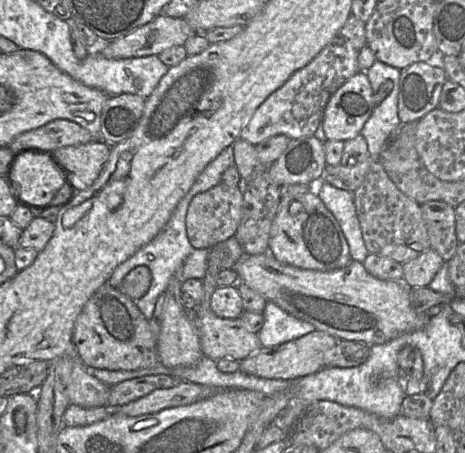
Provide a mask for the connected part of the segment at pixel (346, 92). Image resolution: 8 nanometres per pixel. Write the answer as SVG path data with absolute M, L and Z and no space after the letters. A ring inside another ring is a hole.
M358 72L330 97L321 126L327 140L358 136L374 109L374 92L365 72Z

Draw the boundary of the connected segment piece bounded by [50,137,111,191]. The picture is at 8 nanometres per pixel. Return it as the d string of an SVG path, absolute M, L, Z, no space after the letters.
M101 137L95 139L87 144L50 149L56 160L68 171L77 191L86 190L95 182L109 158L111 146Z

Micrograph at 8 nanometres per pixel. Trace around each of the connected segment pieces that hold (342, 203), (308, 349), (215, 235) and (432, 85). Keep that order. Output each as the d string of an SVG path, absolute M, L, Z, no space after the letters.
M325 181L311 192L320 198L339 223L349 246L351 260L363 263L369 252L362 238L353 193L336 188Z
M315 330L305 336L275 347L259 348L249 357L239 361L239 371L266 379L293 380L295 378L302 378L324 368L325 352L334 347L338 342L339 340L334 336Z
M220 182L209 190L194 196L186 214L187 237L194 249L210 249L235 236L242 217L242 207L242 186L230 187Z
M416 62L401 70L398 93L398 118L401 124L418 121L438 107L447 80L443 68Z

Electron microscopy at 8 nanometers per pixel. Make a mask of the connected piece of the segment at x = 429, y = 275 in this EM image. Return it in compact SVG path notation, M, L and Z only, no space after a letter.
M430 249L402 264L402 281L409 289L428 287L444 263L446 262L441 256Z

